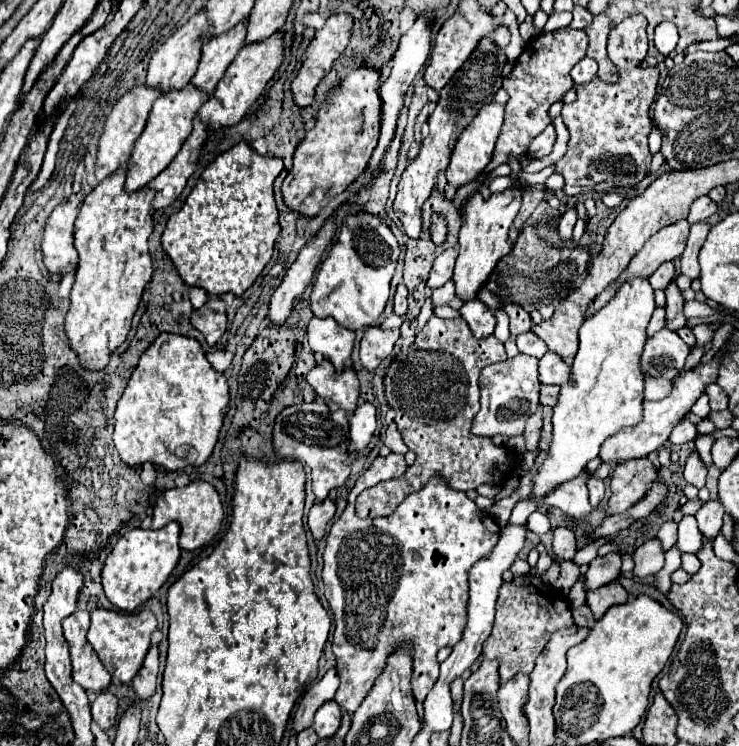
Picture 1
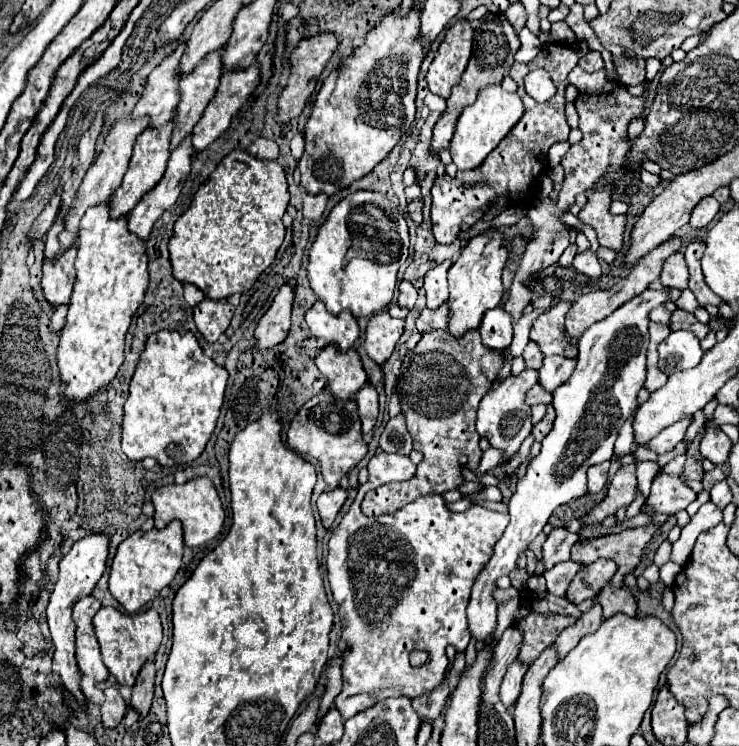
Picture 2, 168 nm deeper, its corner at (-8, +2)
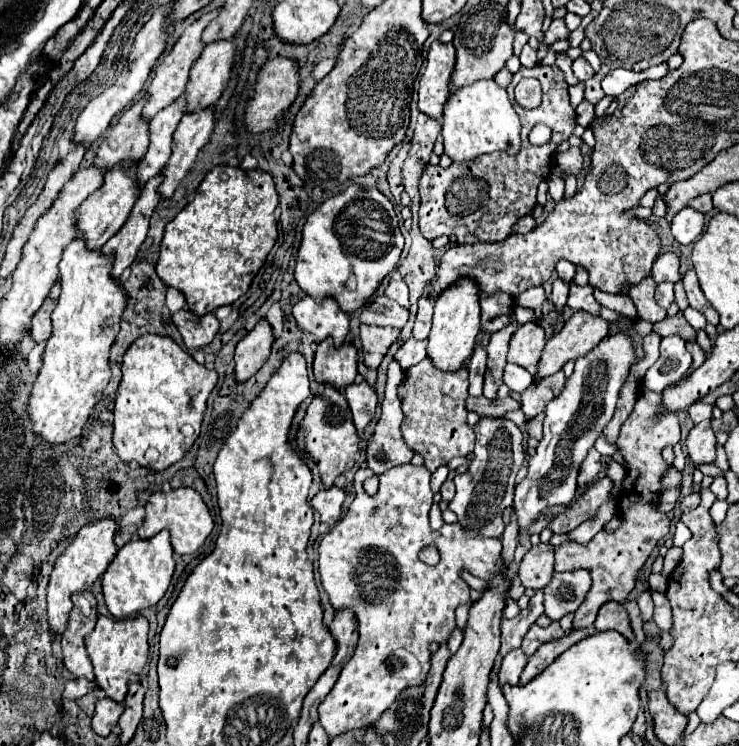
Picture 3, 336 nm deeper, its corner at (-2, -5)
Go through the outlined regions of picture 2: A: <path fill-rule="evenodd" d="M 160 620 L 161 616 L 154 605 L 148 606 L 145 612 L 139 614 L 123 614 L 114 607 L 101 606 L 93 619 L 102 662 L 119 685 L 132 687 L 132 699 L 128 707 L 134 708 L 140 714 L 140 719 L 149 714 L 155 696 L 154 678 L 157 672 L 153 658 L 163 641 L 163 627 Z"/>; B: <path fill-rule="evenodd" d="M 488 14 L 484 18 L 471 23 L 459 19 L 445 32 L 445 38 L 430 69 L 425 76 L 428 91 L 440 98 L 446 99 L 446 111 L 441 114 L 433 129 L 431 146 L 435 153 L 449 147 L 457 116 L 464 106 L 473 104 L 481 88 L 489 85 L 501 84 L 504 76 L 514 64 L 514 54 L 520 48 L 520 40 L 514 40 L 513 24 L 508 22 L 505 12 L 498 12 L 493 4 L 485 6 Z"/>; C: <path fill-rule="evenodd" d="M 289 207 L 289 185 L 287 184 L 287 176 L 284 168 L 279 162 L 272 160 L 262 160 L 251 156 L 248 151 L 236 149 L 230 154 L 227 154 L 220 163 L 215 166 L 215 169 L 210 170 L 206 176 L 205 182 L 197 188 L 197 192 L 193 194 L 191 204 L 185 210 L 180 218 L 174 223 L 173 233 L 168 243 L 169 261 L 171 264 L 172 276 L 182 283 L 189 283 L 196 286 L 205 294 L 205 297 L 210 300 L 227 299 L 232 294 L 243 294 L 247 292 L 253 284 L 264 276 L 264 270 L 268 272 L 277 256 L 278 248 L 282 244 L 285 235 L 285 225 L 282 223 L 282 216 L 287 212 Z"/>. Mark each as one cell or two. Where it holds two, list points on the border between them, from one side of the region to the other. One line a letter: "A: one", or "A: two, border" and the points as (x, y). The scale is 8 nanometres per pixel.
A: two, border (152, 658), (149, 658), (139, 670), (133, 687)
B: two, border (471, 23), (472, 48), (470, 55), (459, 80), (451, 88), (446, 99)
C: one

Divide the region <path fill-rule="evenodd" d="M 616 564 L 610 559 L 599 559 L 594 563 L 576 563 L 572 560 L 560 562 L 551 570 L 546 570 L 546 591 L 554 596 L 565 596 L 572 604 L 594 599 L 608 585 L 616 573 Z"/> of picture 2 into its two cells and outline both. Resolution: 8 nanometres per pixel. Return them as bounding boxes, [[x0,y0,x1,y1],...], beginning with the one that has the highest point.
[[565,559,616,605],[543,560,584,597]]

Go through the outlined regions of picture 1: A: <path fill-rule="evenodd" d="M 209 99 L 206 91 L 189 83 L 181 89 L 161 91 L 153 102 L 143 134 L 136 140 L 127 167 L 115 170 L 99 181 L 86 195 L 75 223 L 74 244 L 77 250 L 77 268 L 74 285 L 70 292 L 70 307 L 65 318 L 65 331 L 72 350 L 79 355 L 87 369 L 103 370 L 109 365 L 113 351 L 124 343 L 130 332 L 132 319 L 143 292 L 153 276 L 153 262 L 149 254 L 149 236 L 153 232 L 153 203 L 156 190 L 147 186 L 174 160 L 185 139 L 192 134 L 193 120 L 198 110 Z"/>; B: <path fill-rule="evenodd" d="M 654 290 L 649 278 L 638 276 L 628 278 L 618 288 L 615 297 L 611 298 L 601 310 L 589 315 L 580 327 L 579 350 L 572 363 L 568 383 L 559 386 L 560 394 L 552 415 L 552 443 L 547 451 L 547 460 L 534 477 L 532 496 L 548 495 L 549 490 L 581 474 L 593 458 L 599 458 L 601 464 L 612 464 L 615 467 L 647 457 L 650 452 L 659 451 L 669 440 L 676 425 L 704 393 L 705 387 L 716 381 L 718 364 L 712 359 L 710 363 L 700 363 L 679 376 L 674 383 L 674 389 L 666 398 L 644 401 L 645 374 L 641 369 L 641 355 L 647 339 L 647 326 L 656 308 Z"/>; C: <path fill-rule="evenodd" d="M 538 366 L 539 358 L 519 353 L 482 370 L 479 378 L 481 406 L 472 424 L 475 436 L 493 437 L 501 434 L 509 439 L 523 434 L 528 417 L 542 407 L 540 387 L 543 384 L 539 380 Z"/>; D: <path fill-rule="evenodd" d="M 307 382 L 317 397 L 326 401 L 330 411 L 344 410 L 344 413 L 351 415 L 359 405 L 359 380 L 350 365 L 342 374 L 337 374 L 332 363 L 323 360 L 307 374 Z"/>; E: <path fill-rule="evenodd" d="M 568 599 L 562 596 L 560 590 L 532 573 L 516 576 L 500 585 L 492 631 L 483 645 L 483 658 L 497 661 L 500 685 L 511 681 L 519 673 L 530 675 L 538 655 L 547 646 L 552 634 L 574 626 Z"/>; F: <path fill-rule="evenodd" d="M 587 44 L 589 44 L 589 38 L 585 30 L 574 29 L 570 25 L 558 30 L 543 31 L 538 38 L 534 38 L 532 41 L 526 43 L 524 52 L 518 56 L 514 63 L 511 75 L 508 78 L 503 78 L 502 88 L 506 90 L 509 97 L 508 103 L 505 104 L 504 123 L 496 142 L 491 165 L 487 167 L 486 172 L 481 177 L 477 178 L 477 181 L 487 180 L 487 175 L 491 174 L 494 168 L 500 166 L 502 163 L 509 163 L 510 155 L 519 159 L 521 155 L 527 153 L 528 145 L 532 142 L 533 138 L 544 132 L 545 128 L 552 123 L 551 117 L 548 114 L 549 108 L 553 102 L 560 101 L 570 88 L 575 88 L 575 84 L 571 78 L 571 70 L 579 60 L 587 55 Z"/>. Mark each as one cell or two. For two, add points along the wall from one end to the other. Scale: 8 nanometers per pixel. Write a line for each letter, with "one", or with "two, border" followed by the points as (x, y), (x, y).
A: two, border (127, 167), (124, 186), (128, 190), (136, 189), (142, 185), (146, 186)
B: two, border (645, 401), (642, 404), (642, 419), (639, 424), (609, 436), (599, 447), (599, 457)
C: one
D: one
E: one
F: one

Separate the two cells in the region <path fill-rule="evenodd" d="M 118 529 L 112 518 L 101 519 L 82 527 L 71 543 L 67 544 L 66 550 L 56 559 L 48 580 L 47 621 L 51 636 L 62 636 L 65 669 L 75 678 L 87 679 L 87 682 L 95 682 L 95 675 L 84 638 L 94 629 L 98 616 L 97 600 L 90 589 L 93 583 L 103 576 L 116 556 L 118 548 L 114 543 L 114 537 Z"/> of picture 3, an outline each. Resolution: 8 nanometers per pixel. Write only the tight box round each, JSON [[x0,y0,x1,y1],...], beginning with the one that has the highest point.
[[47,519,119,636],[62,591,97,682]]

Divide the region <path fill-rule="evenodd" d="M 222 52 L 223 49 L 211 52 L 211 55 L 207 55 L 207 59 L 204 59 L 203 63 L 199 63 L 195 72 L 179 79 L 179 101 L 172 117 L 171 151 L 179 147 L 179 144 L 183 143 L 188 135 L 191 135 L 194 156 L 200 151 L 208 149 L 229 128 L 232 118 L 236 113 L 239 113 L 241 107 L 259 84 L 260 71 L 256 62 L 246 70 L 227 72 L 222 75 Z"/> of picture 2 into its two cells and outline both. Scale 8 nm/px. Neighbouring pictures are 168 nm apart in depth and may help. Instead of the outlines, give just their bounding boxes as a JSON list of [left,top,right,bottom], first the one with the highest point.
[[171,49,223,151],[191,62,260,156]]

